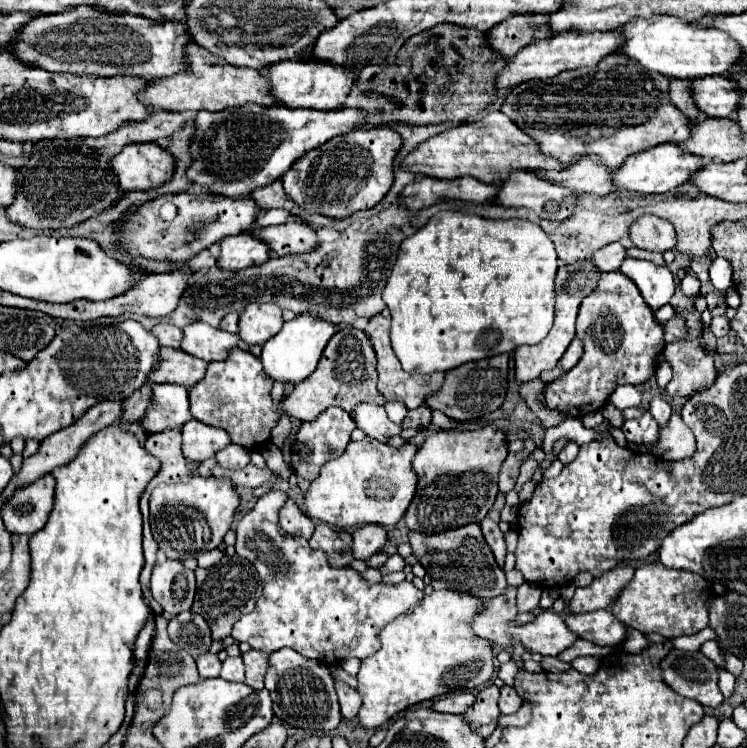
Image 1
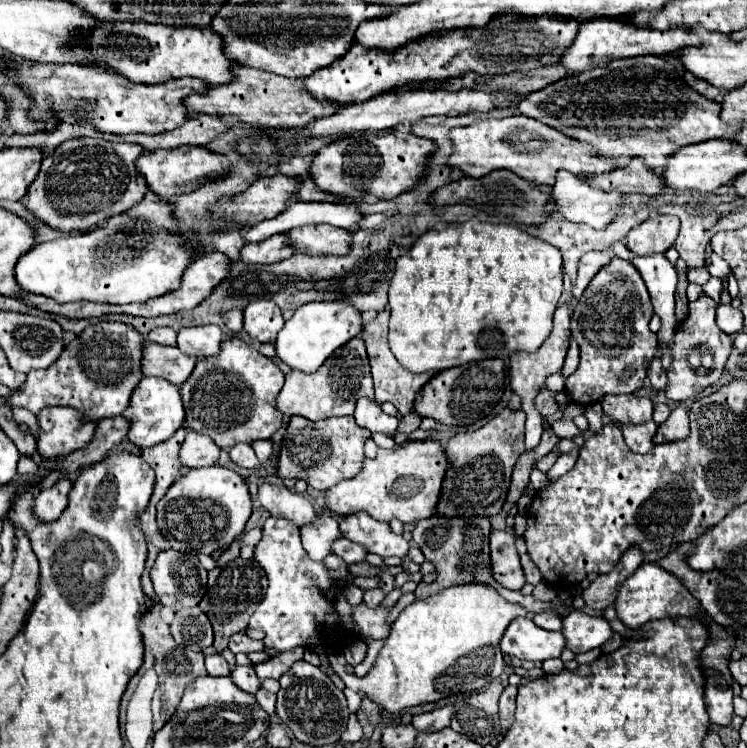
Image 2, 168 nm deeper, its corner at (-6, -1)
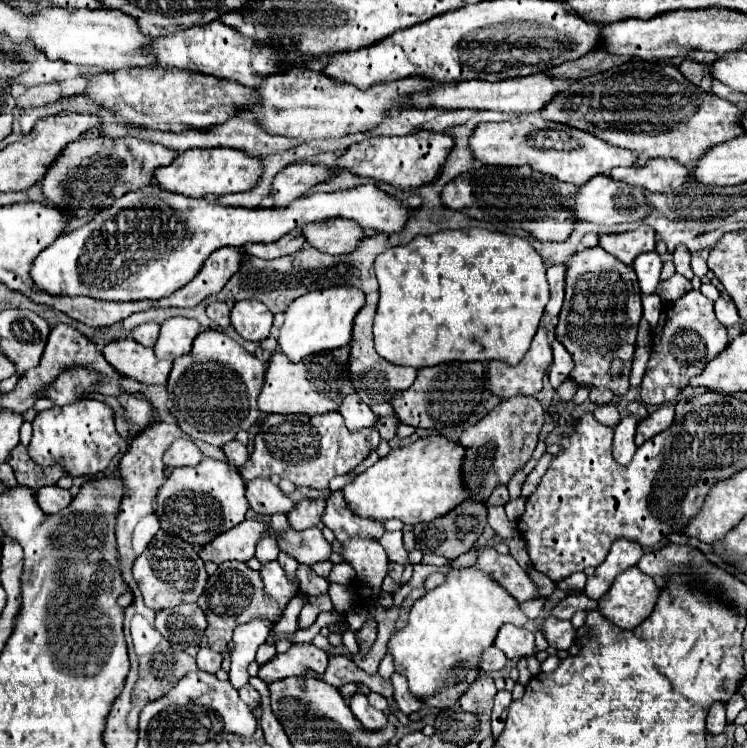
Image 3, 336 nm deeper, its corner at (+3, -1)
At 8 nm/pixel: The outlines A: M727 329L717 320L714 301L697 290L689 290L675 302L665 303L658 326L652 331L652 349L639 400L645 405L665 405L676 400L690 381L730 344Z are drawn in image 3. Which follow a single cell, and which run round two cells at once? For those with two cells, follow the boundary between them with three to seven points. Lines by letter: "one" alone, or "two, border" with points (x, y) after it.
A: one

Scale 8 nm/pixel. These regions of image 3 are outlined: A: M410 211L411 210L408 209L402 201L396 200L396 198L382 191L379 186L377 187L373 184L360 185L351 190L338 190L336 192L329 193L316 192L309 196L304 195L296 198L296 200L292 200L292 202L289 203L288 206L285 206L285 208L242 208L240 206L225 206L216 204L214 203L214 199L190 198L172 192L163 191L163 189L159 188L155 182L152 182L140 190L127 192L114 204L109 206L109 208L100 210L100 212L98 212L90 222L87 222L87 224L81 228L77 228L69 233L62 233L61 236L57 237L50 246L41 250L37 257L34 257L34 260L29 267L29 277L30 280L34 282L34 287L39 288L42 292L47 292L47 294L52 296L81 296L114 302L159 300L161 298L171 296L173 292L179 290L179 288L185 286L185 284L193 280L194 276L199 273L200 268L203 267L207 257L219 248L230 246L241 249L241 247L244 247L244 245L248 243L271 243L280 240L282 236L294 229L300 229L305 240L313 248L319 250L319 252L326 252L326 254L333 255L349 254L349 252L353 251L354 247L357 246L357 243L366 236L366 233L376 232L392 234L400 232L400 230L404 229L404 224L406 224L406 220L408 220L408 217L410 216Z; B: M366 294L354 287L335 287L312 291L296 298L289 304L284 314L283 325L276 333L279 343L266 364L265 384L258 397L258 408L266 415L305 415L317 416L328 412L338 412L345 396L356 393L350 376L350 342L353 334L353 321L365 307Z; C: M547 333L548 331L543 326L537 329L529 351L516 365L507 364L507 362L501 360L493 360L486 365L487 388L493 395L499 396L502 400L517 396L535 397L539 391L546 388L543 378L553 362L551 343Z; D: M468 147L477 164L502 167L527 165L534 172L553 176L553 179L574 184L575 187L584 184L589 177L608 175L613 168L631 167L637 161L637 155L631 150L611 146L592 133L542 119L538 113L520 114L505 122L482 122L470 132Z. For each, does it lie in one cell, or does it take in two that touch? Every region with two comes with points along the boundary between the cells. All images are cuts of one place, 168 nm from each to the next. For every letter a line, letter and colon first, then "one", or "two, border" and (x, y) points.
A: two, border (300, 229), (305, 223), (315, 220), (344, 217), (353, 220), (365, 233)
B: two, border (349, 345), (315, 352), (295, 362), (277, 349)
C: one
D: one

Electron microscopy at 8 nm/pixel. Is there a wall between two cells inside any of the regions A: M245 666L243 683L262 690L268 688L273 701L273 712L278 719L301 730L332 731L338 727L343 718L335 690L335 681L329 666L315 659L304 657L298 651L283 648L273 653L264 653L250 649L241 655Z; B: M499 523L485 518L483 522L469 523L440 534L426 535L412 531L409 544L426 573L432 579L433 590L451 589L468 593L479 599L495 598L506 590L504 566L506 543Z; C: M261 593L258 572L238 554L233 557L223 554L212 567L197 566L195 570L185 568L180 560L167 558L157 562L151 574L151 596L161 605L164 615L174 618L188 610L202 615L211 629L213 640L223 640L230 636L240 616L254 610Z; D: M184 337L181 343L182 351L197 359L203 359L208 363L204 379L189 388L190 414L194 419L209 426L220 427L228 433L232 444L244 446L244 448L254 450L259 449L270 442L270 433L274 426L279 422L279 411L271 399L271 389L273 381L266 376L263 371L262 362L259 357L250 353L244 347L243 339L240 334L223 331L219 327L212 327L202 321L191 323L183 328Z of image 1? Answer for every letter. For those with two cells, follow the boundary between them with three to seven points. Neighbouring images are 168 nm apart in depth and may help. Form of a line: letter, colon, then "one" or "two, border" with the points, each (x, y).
A: two, border (269, 653), (267, 668), (264, 673), (265, 687)
B: two, border (479, 523), (484, 540), (501, 568)
C: two, border (195, 570), (195, 593), (191, 609)
D: two, border (243, 347), (235, 347), (226, 358), (208, 364)

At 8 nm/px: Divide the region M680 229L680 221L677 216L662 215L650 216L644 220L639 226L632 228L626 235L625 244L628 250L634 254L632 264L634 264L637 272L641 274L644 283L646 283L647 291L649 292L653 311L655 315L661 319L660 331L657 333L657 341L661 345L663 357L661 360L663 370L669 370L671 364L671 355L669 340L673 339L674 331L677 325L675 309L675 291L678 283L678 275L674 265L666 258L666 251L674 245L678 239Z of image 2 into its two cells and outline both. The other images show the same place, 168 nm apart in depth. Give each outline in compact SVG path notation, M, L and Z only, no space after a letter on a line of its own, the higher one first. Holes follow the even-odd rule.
M650 216L626 235L628 250L637 256L666 253L678 239L680 221L677 216Z
M665 253L637 256L631 261L646 283L655 315L661 319L657 341L663 352L663 357L660 359L663 370L667 371L671 364L669 340L673 339L677 325L674 300L678 275Z

